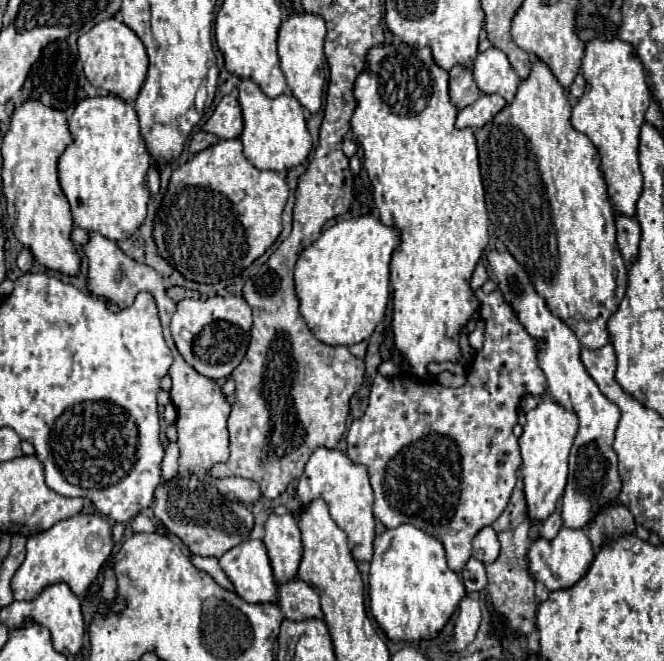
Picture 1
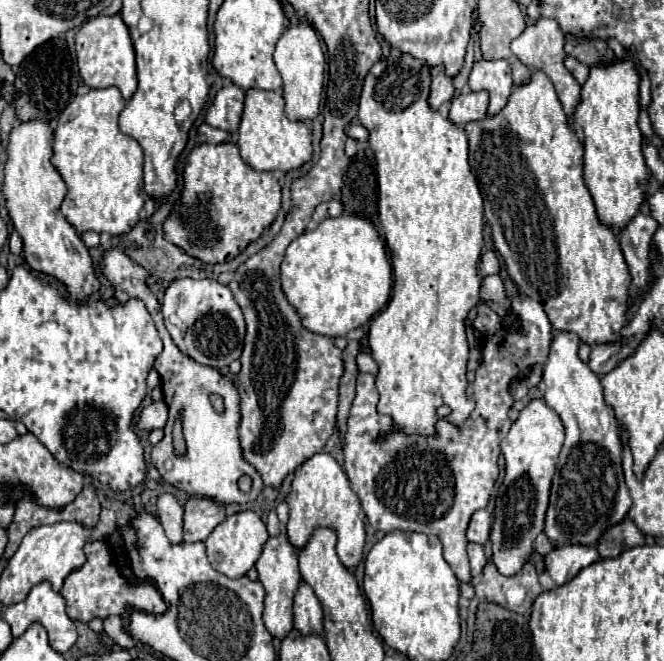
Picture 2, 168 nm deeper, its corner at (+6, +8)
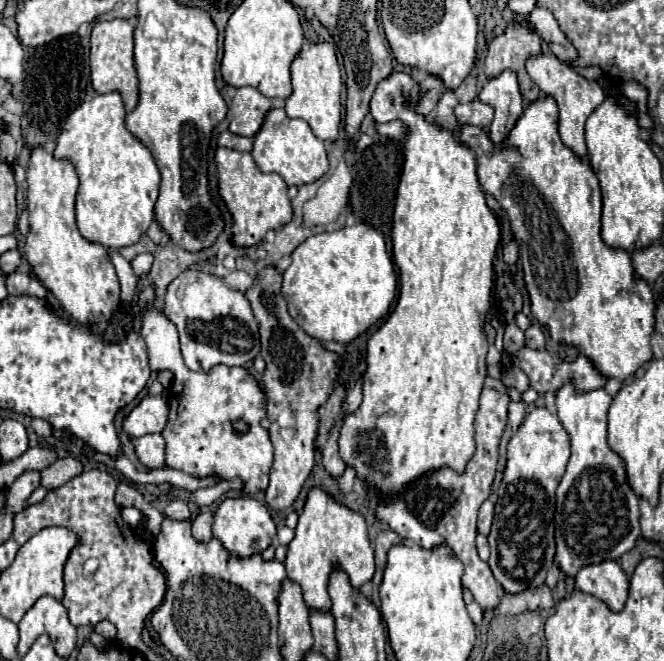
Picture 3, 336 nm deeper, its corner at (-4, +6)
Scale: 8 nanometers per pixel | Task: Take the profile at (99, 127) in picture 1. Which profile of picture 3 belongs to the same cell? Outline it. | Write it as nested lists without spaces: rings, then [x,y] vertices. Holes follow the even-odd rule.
[[[118,92],[100,94],[78,106],[62,126],[54,158],[70,160],[80,178],[76,196],[76,220],[80,234],[106,248],[132,246],[154,220],[154,204],[160,186],[160,170],[152,152],[124,126],[126,110]]]

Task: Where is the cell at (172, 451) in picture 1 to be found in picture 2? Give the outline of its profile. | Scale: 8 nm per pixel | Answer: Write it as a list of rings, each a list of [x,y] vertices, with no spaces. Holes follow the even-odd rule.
[[[160,494],[158,498],[158,518],[166,530],[166,536],[172,544],[182,544],[182,506],[174,494]]]

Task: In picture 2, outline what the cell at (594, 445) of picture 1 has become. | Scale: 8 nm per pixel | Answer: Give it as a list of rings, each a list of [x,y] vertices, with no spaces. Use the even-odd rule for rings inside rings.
[[[558,332],[550,342],[550,356],[544,366],[546,404],[562,418],[566,440],[552,480],[550,506],[546,512],[546,536],[554,546],[574,542],[594,546],[606,526],[626,518],[630,508],[628,488],[622,474],[618,420],[604,402],[600,378],[578,356],[580,338],[574,332]]]

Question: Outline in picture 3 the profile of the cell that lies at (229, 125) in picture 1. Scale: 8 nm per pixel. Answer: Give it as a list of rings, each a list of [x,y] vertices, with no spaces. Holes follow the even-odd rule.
[[[244,86],[236,90],[236,96],[232,98],[230,112],[230,130],[238,136],[254,138],[254,134],[262,128],[266,114],[274,108],[274,102],[260,94],[258,88]]]

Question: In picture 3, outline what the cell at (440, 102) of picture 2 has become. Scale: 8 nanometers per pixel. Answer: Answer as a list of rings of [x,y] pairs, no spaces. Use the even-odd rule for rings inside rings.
[[[426,76],[420,80],[420,102],[416,104],[416,112],[422,116],[428,116],[436,104],[440,94],[444,92],[444,84],[436,76]]]

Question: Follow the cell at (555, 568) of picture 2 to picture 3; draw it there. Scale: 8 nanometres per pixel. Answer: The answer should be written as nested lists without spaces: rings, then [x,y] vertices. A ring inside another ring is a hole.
[[[608,560],[596,566],[584,566],[576,574],[576,588],[600,598],[612,612],[620,612],[628,598],[628,576],[618,562]]]

